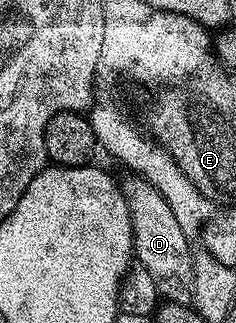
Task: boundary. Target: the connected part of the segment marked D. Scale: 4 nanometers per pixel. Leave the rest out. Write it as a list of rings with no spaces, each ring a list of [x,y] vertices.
[[[135,174],[128,175],[128,180],[122,181],[121,187],[123,197],[129,206],[129,218],[131,219],[131,229],[134,236],[134,259],[138,265],[141,265],[151,275],[153,283],[156,286],[158,295],[168,302],[177,302],[188,305],[191,301],[192,278],[194,253],[191,252],[189,244],[190,239],[181,230],[177,220],[173,215],[173,210],[169,204],[161,197],[160,192],[152,186],[148,180]]]

